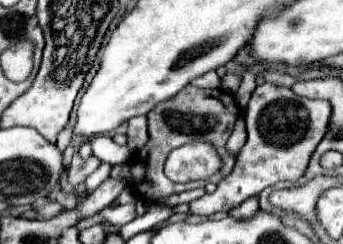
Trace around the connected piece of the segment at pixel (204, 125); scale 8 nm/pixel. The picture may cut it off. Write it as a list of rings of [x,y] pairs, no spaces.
[[[192,84],[186,86],[184,90],[180,90],[174,98],[154,106],[154,110],[150,110],[150,114],[146,116],[150,140],[142,150],[136,152],[136,156],[132,160],[132,168],[130,168],[136,192],[140,192],[140,196],[144,200],[158,200],[158,198],[164,198],[164,196],[170,196],[176,192],[184,192],[188,188],[196,188],[196,182],[176,184],[164,176],[164,160],[166,160],[168,152],[174,150],[176,146],[182,146],[186,142],[194,142],[194,140],[212,142],[224,160],[224,168],[212,178],[212,182],[218,184],[222,178],[226,178],[232,172],[234,162],[236,162],[236,156],[226,150],[226,140],[238,118],[238,112],[240,110],[234,102],[234,96],[228,90],[224,90],[224,88],[204,90],[204,88],[196,88]]]

